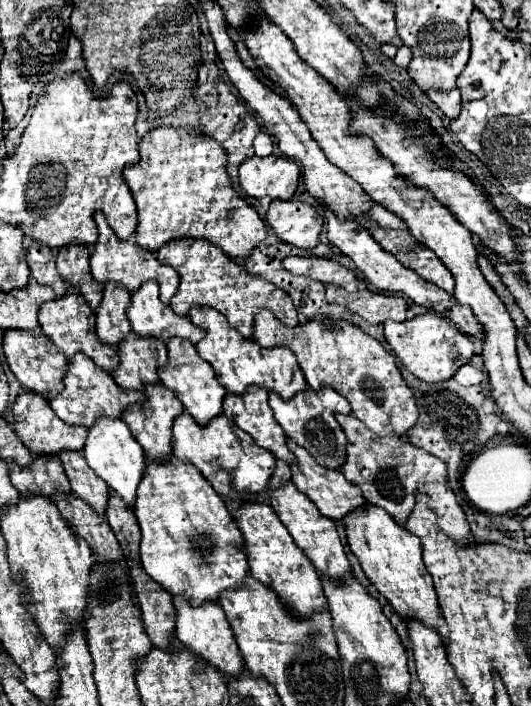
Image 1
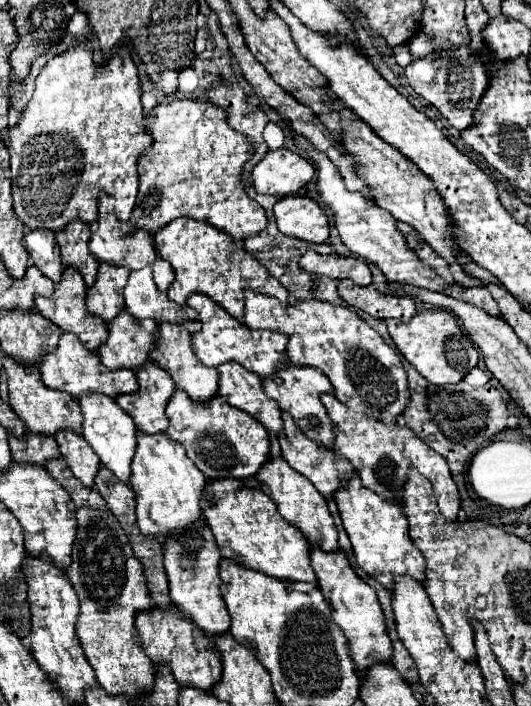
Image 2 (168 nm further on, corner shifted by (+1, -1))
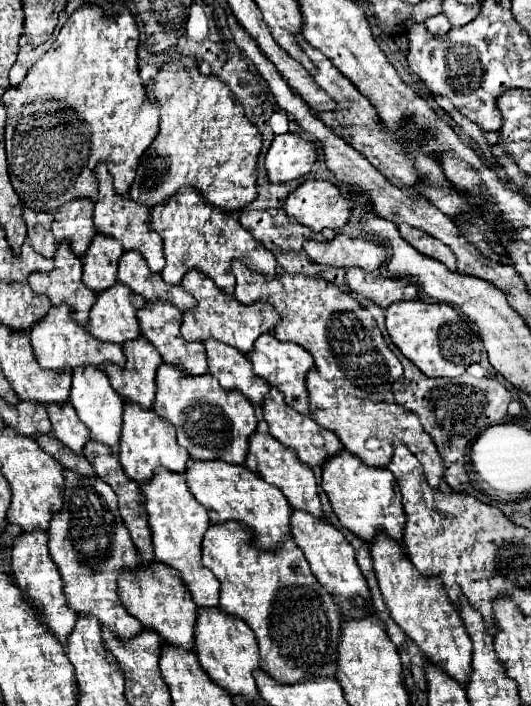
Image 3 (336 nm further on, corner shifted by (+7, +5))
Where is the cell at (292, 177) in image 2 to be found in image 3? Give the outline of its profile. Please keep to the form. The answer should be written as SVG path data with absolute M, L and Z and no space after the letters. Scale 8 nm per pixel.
M284 133L274 137L264 165L272 183L288 183L310 173L316 159L318 149L314 141L302 135Z

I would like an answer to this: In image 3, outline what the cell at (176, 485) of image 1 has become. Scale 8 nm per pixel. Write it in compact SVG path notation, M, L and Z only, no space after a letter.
M124 405L118 459L124 465L128 477L132 477L136 483L146 483L152 479L156 467L166 467L174 473L186 473L188 451L176 443L174 425L168 425L168 421L156 417L152 409L140 409L140 405Z

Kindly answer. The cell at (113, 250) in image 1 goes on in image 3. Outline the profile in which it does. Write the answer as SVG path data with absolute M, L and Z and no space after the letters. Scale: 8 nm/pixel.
M100 163L96 167L96 179L98 179L98 201L96 201L96 209L94 209L96 231L122 241L124 249L140 251L144 255L150 271L160 273L166 265L166 259L164 259L164 251L162 251L162 237L158 233L154 233L154 229L150 227L150 209L136 205L136 201L132 201L128 195L116 193L116 189L112 185L112 175L108 173L106 163Z

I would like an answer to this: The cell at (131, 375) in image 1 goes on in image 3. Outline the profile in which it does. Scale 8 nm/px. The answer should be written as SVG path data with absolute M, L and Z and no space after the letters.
M120 281L112 289L104 289L90 311L88 331L110 343L124 343L140 335L140 323L136 311L144 307L144 297L130 293L128 287Z

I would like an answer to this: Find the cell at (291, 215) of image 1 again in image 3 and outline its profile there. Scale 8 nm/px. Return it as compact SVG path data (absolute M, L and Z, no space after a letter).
M308 179L296 191L292 191L284 203L288 217L298 223L322 231L344 227L352 215L356 201L352 201L350 193L340 195L340 189L330 181Z

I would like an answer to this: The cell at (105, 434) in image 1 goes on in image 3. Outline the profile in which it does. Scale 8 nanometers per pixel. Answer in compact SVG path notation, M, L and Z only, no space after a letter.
M76 369L76 373L72 375L70 403L74 405L78 417L84 421L84 425L90 429L92 437L116 451L118 439L120 439L120 429L122 429L124 401L112 389L108 375L102 369Z

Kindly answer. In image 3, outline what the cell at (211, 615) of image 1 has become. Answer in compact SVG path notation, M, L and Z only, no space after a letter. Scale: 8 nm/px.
M156 469L152 481L140 485L140 493L144 497L144 509L148 513L148 523L152 531L154 557L180 571L196 605L216 607L220 585L212 571L202 565L202 537L210 527L204 505L200 505L196 497L192 497L184 475L168 473L168 469Z

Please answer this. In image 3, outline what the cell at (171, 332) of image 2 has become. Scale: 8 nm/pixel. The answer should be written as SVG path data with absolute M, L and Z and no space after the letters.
M146 301L144 309L140 309L142 335L160 351L162 359L166 363L180 361L180 367L184 371L188 371L190 375L194 375L194 373L202 375L208 369L204 345L200 341L184 341L184 337L180 333L180 325L182 325L182 313L174 305L168 305L168 301Z

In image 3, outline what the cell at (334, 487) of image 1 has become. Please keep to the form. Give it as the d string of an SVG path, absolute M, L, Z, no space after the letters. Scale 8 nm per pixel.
M270 387L270 391L266 393L266 397L262 401L262 411L264 411L264 419L266 419L268 427L270 427L270 435L276 437L282 445L294 449L298 453L300 461L304 461L310 467L322 465L326 459L330 459L332 455L336 455L342 449L342 443L336 437L336 433L316 425L316 421L310 419L308 415L296 413L290 405L286 405L284 395L276 387Z

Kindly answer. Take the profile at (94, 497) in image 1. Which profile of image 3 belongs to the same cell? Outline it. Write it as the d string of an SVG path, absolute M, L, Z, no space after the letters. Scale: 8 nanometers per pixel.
M72 403L68 405L48 405L48 415L52 421L52 435L60 439L74 453L82 453L86 441L90 439L88 427L78 419Z

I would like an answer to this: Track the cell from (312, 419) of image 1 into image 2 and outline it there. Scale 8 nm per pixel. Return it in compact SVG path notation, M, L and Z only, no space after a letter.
M290 363L276 373L276 379L264 379L262 385L264 385L264 393L270 399L274 399L282 411L292 415L294 423L302 429L304 435L312 437L316 443L324 445L330 451L334 449L334 423L330 421L322 401L320 401L320 395L324 395L324 393L334 395L334 387L330 385L328 377L322 371L312 369L312 367L296 367Z

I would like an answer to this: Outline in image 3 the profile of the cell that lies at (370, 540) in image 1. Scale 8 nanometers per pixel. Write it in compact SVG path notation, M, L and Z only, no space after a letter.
M342 449L336 457L328 459L322 465L322 489L326 491L342 527L356 533L368 543L376 537L380 527L392 539L400 541L406 525L406 513L402 509L402 497L396 479L388 469L366 465L356 455L350 455L346 453L346 449Z

